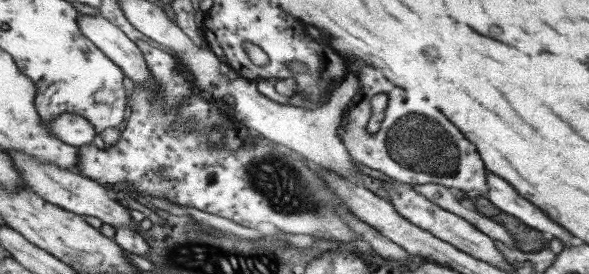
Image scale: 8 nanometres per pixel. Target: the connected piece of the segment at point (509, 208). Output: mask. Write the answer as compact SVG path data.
M493 173L485 175L485 185L487 185L487 199L493 203L493 207L517 217L519 221L523 221L527 227L541 231L547 237L557 237L567 245L567 239L573 237L565 227L557 225L555 221L549 221L537 207L527 207L523 205L525 201L519 197L517 191L513 191L513 187L509 183L505 183L503 179L495 177Z

